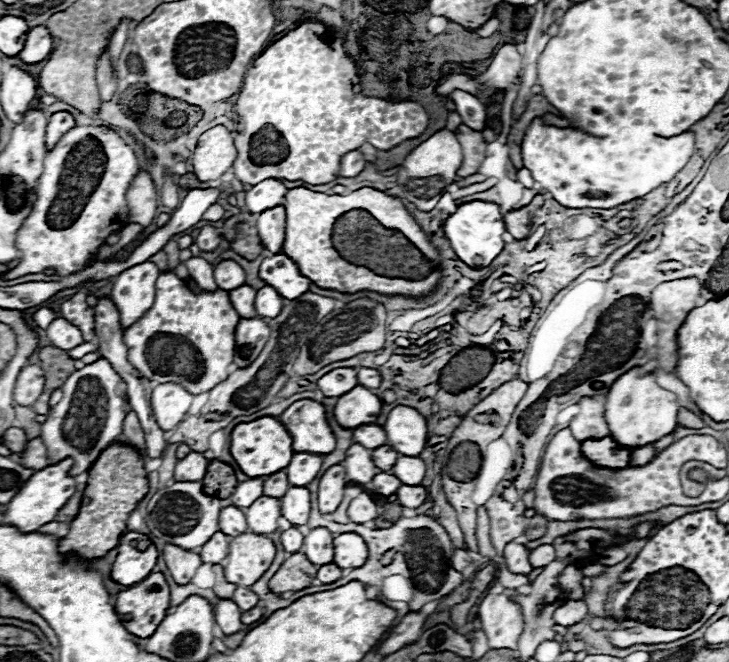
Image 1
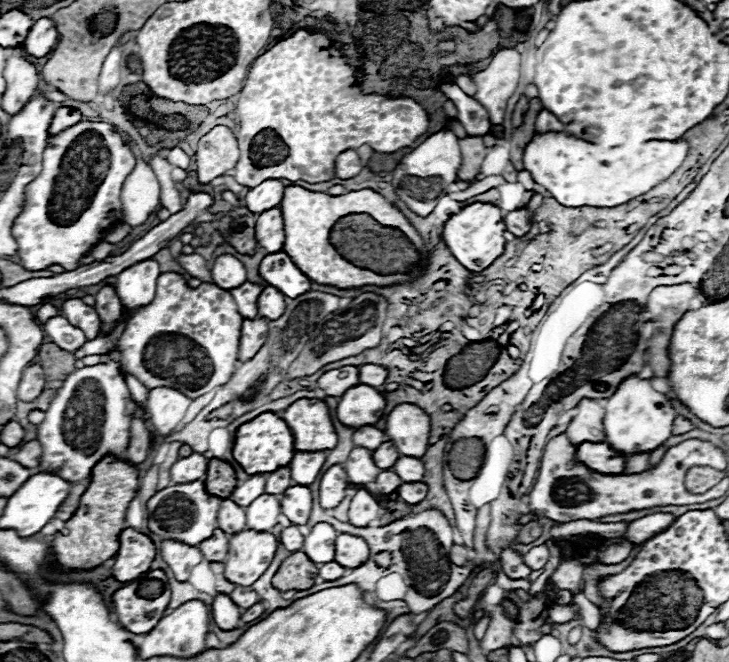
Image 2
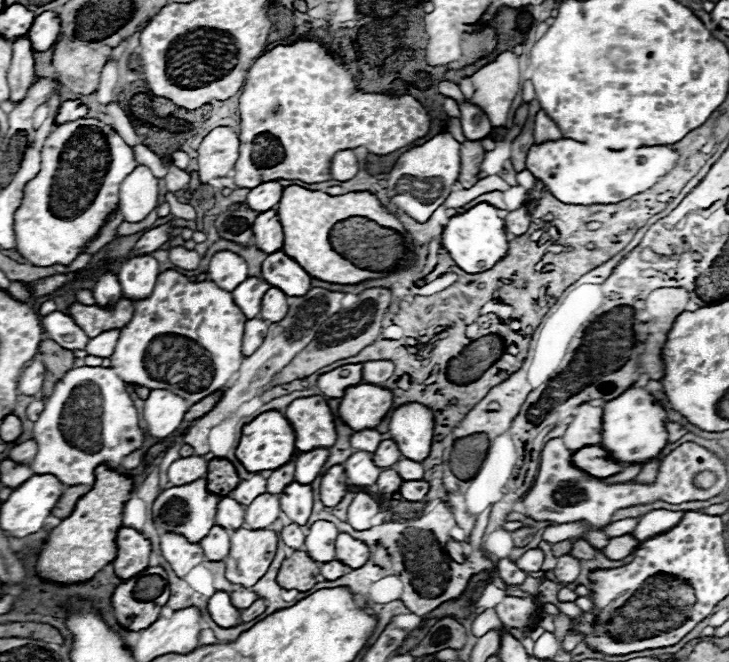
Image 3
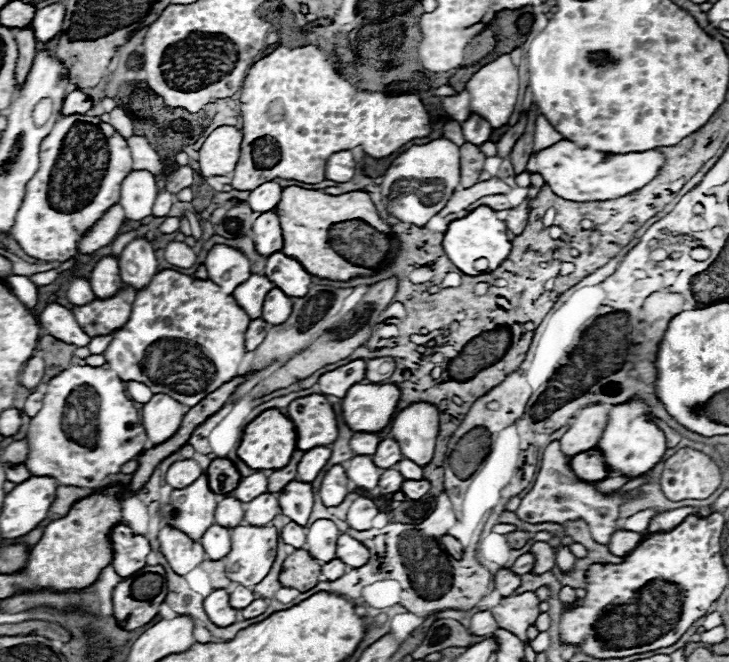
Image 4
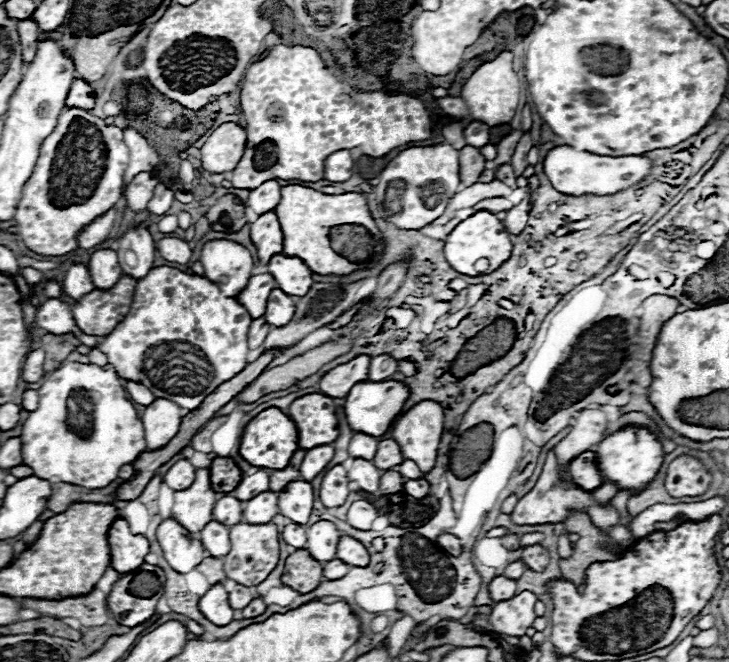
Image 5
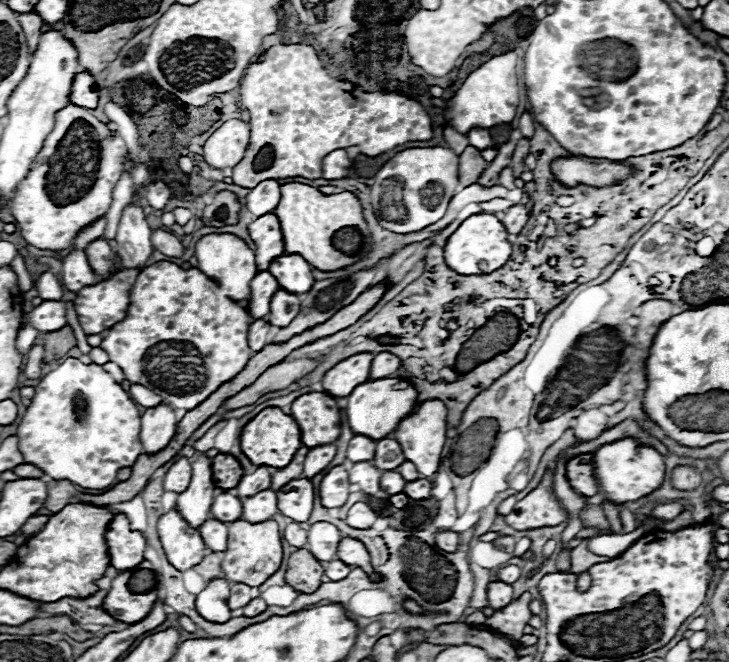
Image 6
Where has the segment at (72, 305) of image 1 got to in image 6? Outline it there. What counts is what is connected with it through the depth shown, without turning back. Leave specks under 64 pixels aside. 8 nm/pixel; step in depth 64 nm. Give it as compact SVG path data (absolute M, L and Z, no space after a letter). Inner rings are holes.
M120 270L112 280L98 282L94 286L82 288L76 294L74 310L78 314L82 330L86 334L102 334L104 330L110 330L116 322L120 322L126 316L126 310L130 304L130 288L134 286L136 276L138 276L138 270Z

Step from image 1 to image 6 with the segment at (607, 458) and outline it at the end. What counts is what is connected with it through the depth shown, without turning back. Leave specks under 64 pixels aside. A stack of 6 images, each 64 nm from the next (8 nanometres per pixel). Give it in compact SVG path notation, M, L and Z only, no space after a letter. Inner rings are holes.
M580 454L566 464L568 480L574 490L578 490L584 496L594 496L598 492L598 482L594 480L594 456L592 454Z

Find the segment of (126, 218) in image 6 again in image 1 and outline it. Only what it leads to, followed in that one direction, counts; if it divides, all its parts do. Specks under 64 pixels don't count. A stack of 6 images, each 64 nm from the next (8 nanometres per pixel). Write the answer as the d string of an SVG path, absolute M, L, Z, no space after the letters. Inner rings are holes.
M142 262L138 266L126 268L126 272L120 272L114 278L110 298L120 312L122 328L128 328L152 308L158 276L160 270L156 264Z

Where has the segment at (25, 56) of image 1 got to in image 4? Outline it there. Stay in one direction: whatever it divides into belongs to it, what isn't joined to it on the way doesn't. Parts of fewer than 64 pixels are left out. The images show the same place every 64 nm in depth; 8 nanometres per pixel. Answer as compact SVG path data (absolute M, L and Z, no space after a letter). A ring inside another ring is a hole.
M52 4L42 10L36 10L36 16L32 20L34 38L42 44L50 42L56 34L60 34L62 22L64 22L64 6L62 4Z

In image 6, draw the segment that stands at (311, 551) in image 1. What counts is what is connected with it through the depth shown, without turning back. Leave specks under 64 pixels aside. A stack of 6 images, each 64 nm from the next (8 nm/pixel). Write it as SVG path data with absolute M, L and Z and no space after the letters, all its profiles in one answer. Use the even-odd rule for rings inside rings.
M316 522L308 530L308 542L306 550L312 552L312 556L320 562L330 562L336 558L338 542L342 540L340 530L330 522Z

